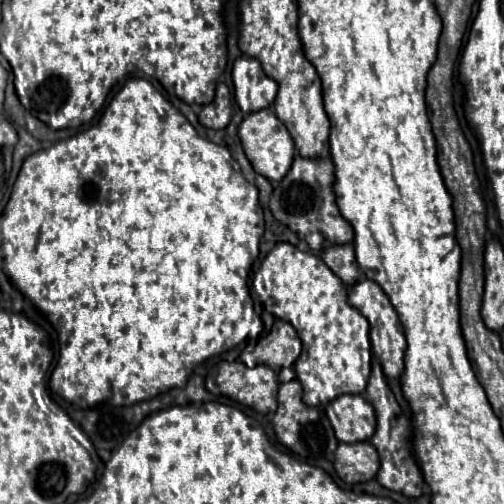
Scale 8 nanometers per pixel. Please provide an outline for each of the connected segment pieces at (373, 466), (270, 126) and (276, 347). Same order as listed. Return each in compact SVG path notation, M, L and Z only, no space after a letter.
M371 442L339 444L335 452L335 470L347 484L373 480L379 470L379 454Z
M263 108L259 112L253 112L249 114L241 126L239 126L239 136L241 136L241 144L243 144L243 150L247 154L247 158L251 160L253 168L269 178L269 180L281 180L291 164L293 164L293 158L295 158L295 144L285 128L285 124L275 116L275 110L273 108Z
M275 320L271 332L260 337L253 351L244 350L240 360L249 368L267 364L275 372L281 368L289 368L301 354L301 340L291 324L283 320Z

